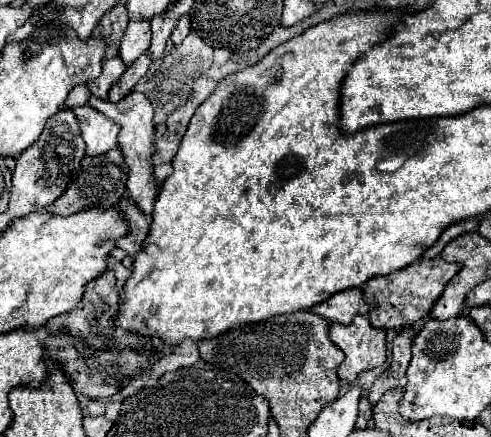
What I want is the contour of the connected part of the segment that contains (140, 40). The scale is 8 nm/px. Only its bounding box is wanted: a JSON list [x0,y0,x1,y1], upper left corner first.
[119,20,151,66]

